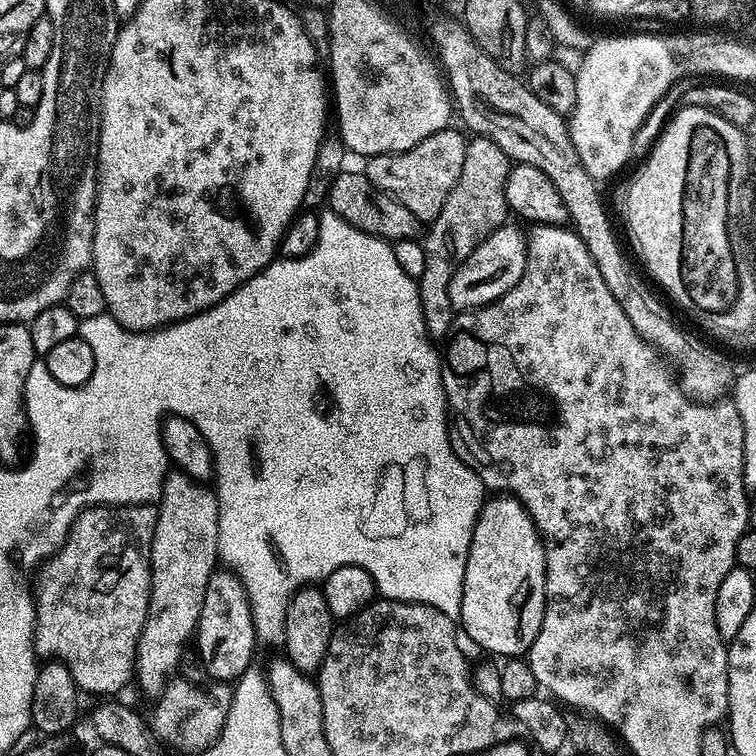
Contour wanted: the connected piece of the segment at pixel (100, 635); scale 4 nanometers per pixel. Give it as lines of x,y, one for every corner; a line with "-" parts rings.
151,503
126,504
123,506
97,506
86,510
77,517
72,524
72,531
68,533
67,542
62,545
53,556
39,569
38,587
35,589
36,597
36,635
34,643
36,654
40,658
55,658
57,661
68,665
70,674
74,678
77,689
81,693
93,692
96,698
112,698
129,683
134,680
136,667
136,647
140,641
140,635
146,622
148,613
148,599
150,598
150,586
152,585
152,563
150,562
150,546
154,538
154,526
156,525
156,508

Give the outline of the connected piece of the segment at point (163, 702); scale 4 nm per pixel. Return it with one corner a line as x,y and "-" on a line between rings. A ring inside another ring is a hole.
171,681
157,699
154,716
150,718
153,733
184,750
203,752
225,726
226,714
232,701
232,688
226,684
221,685
213,700
208,693
178,681

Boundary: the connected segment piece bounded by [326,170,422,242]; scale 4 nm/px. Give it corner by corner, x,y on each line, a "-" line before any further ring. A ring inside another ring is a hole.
345,170
334,176
326,204
331,212
338,214
338,218
350,222
350,226
371,236
379,236
381,240
415,240
422,232
422,221
410,214
410,210
406,210
406,206
402,206
402,202
398,202
393,196
376,191
375,186
360,170

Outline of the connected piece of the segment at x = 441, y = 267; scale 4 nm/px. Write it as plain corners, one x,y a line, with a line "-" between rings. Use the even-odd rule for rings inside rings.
485,136
469,139
462,174
458,174
458,182
454,182
454,190
450,190
450,198
446,198
446,206
442,206
442,214
430,221
429,228
432,229
422,240
426,270
418,277
418,287
424,321
433,338
447,337
452,325
454,309
450,302
450,280
458,266
462,266
464,259
509,219
510,209
504,193
509,167
508,155
494,141

